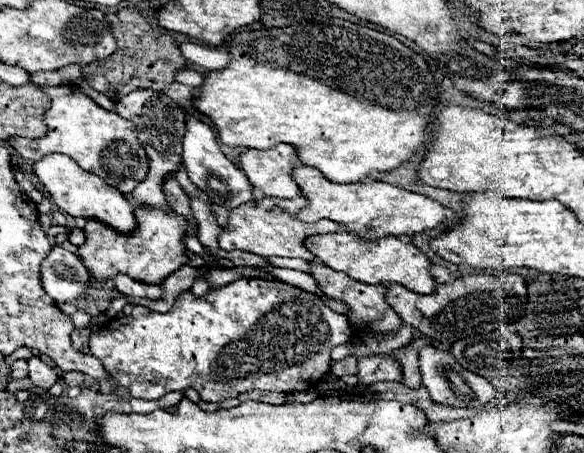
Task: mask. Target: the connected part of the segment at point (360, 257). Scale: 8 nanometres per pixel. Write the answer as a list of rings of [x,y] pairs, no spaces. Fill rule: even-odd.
[[[334,232],[334,234],[320,234],[304,240],[304,246],[326,266],[332,270],[344,272],[352,280],[364,282],[364,284],[402,284],[404,288],[416,292],[416,294],[432,294],[436,288],[434,278],[430,276],[428,268],[432,266],[430,260],[410,242],[402,242],[396,236],[384,236],[374,242],[366,242],[356,238],[350,232]]]

